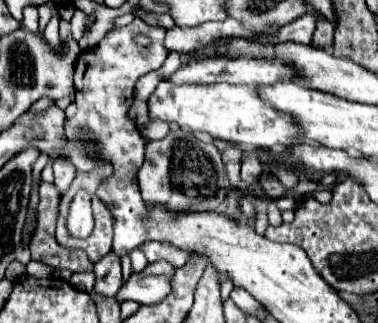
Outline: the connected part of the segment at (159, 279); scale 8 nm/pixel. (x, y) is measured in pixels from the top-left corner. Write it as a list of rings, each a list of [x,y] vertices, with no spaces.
[[[166,260],[148,264],[142,272],[130,276],[130,280],[116,294],[118,302],[134,300],[138,304],[156,304],[162,302],[172,292],[172,274],[174,266]]]

